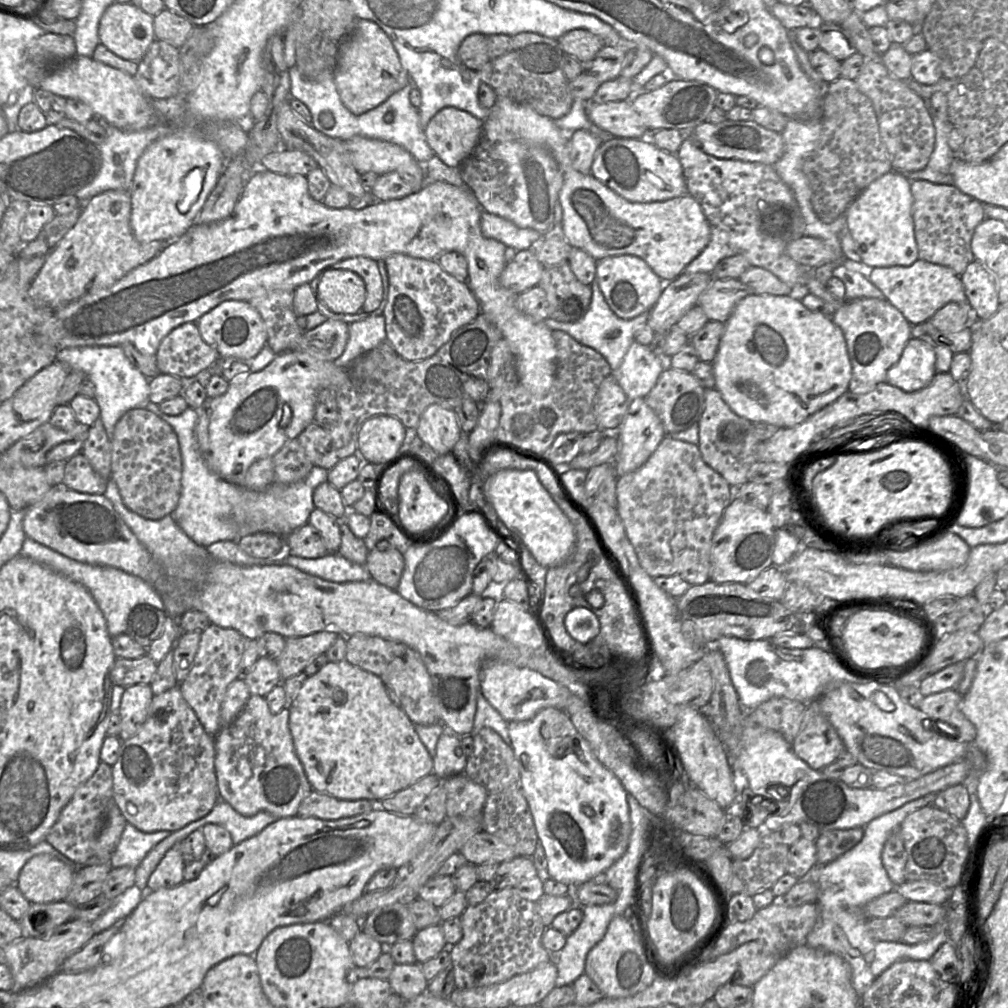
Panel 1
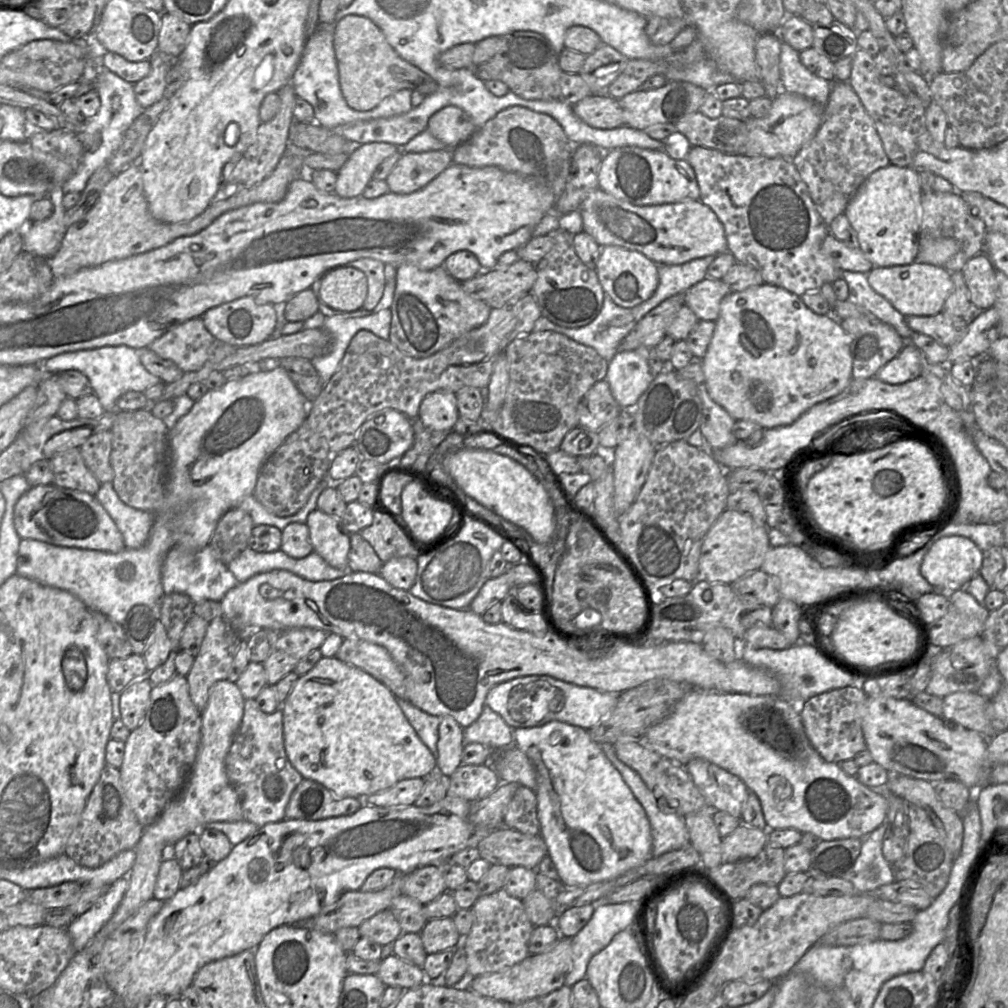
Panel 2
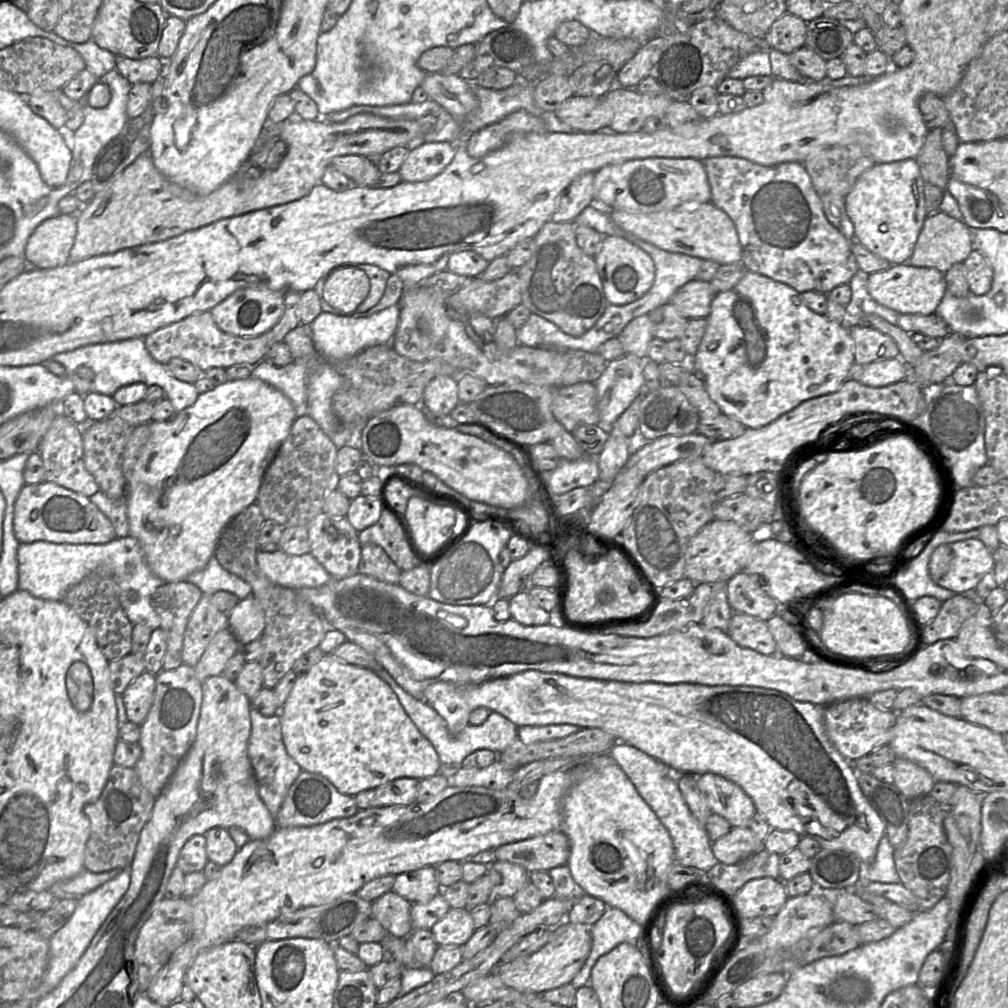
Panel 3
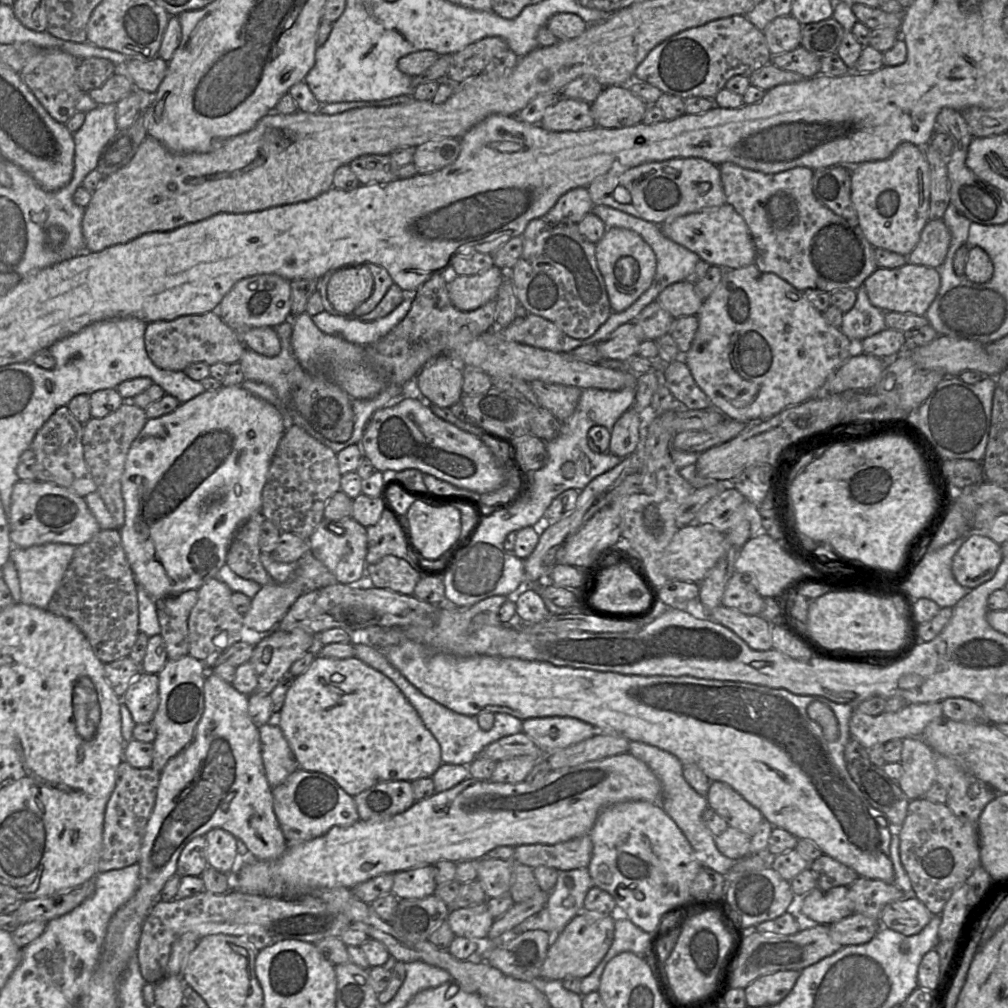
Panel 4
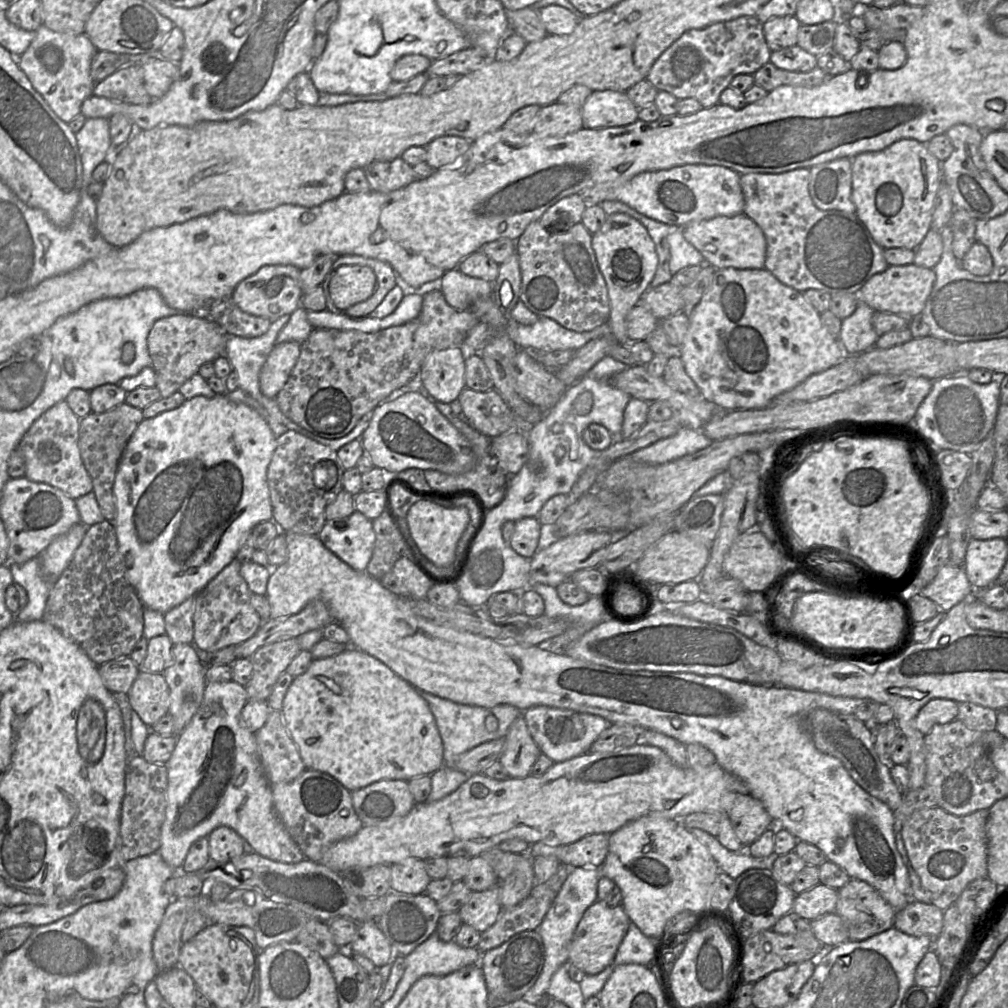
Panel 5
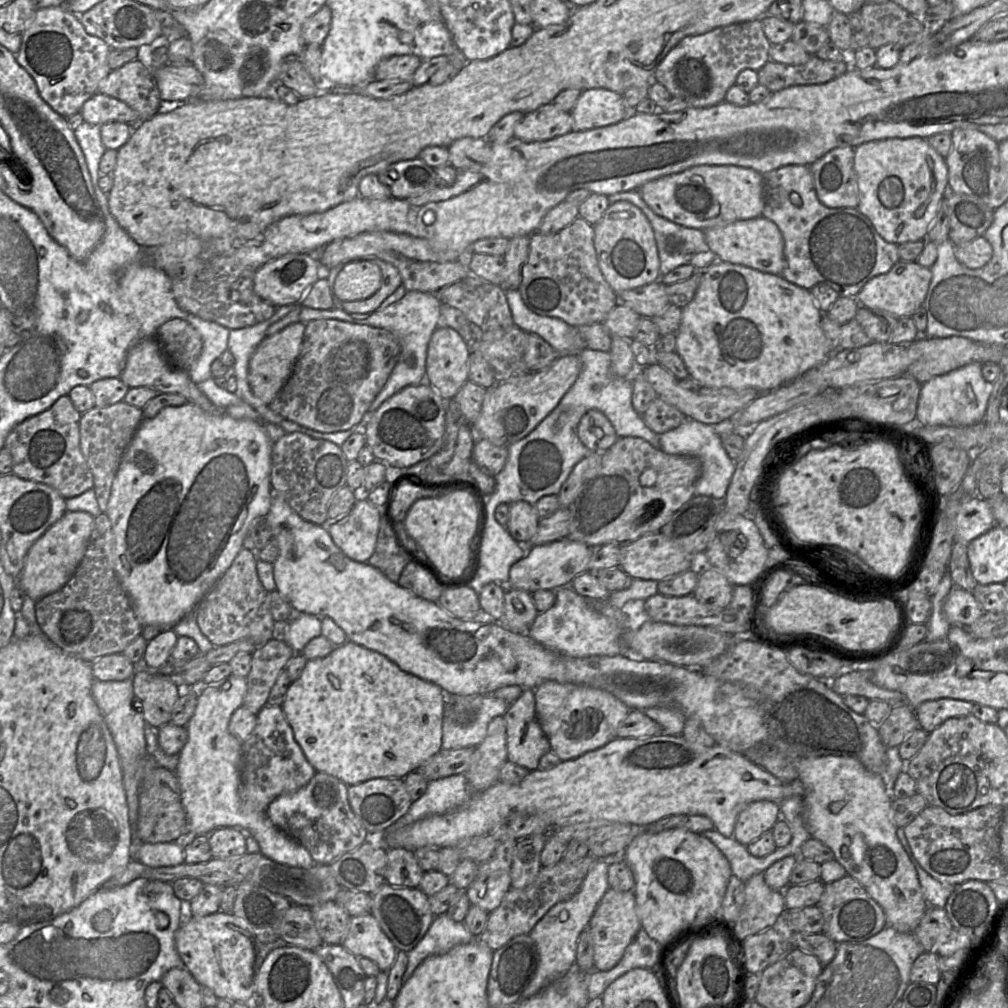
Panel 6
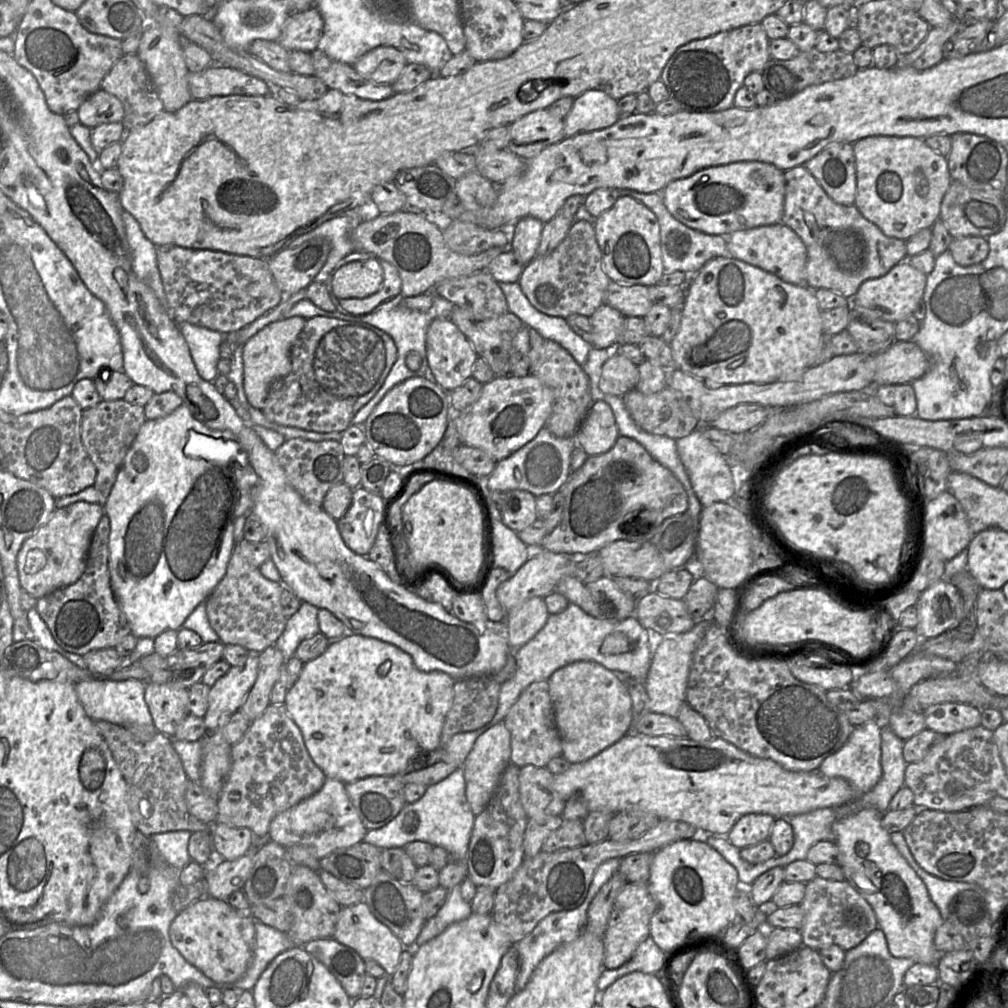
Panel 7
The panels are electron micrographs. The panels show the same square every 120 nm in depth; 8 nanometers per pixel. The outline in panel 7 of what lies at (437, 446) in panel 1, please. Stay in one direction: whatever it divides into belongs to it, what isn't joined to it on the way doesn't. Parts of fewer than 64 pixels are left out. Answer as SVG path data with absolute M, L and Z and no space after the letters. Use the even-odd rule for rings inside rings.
M433 317L426 332L426 356L435 382L446 392L451 392L472 377L478 358L467 337L447 318Z

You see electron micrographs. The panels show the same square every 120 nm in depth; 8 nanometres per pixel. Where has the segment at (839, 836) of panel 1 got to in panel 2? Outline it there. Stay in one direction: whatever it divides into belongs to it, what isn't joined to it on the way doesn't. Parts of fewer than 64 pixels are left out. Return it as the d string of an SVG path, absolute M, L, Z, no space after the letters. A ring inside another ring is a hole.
M845 838L822 840L811 851L811 864L807 871L811 879L842 877L854 865L861 851L862 840Z

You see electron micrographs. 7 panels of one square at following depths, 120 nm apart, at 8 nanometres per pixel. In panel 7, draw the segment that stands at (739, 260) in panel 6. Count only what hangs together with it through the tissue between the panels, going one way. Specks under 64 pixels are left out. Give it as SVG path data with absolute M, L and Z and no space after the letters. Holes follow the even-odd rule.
M777 223L735 231L729 235L721 236L726 236L727 247L731 257L772 273L787 283L794 285L805 285L807 263L806 246L800 237L790 227L782 223Z

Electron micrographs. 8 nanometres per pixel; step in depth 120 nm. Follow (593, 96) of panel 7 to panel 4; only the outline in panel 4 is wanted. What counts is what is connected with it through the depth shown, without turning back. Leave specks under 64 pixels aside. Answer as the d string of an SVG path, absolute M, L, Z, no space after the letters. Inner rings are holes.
M628 85L604 87L590 106L596 125L603 128L621 128L641 123L649 107Z

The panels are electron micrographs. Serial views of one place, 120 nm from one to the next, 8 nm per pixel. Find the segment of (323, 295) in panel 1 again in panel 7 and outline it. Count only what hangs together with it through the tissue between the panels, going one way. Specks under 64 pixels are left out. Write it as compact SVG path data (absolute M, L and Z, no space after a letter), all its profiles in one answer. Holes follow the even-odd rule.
M378 259L349 262L334 272L332 291L339 298L365 298L375 294L383 282Z

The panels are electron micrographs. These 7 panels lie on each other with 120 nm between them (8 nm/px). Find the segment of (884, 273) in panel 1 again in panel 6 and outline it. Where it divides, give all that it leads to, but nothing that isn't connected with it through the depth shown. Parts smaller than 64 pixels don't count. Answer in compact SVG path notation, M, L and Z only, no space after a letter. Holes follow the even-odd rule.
M899 261L885 274L869 280L858 293L856 299L861 306L887 312L897 318L912 317L923 307L932 271L917 261Z

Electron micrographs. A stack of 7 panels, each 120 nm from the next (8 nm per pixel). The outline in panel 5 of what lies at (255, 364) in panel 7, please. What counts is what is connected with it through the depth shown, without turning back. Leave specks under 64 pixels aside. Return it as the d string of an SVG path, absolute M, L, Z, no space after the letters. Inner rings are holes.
M296 341L274 345L259 374L259 384L263 395L276 398L297 363L300 352L301 343Z

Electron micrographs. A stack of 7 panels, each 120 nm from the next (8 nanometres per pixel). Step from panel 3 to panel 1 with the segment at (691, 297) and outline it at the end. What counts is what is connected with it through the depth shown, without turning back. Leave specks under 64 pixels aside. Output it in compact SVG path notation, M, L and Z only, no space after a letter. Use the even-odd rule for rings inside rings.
M713 278L707 289L700 295L699 305L709 320L725 324L736 304L754 291L739 279Z

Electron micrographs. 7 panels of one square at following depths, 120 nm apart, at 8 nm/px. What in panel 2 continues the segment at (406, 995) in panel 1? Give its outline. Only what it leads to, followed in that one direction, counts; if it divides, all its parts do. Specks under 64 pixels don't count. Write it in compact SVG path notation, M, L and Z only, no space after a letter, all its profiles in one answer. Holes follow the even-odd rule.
M396 955L382 959L376 975L386 987L399 986L404 990L420 986L427 980L422 968Z

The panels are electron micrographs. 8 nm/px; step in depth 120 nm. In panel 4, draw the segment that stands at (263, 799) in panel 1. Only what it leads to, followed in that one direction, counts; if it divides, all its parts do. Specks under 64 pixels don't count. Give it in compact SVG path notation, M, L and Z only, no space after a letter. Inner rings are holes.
M275 721L264 724L258 729L265 775L273 789L299 769L299 765L281 728Z

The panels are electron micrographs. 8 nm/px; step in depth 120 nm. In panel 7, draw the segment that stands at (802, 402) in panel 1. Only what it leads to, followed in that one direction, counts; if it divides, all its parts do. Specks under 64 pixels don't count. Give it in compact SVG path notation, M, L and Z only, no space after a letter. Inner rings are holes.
M715 257L708 261L695 275L689 275L690 280L686 284L686 297L682 305L681 324L678 333L669 344L675 368L701 379L711 388L722 385L737 385L744 383L768 384L779 381L784 374L790 374L796 370L806 370L815 366L815 361L820 353L820 341L824 334L822 322L822 310L819 307L814 291L806 285L794 285L787 283L776 275L762 270L756 266L745 263L733 257Z

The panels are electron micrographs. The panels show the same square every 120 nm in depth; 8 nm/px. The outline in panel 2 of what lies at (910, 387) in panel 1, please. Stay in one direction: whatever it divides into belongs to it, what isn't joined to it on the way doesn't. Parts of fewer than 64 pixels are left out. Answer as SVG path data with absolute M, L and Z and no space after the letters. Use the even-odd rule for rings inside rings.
M906 342L900 353L874 376L884 383L899 385L918 378L922 373L922 352Z

